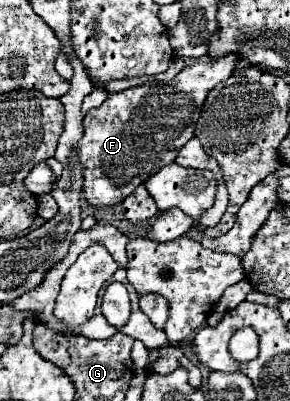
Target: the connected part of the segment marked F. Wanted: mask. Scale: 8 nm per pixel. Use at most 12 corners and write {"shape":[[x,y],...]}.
{"shape":[[238,58],[110,94],[86,114],[82,194],[120,204],[194,136]]}

